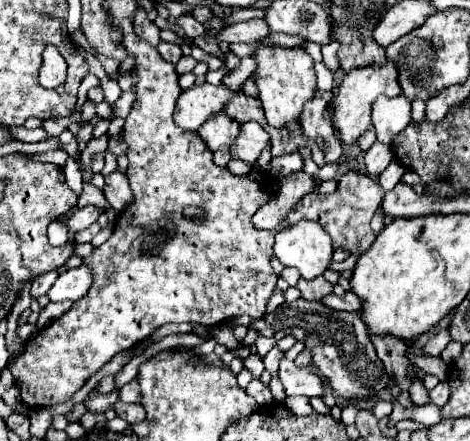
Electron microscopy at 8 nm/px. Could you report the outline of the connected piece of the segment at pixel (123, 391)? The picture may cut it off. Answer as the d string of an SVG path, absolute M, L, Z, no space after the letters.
M132 380L131 382L125 384L119 390L119 396L122 401L127 403L140 403L140 387L137 380Z

